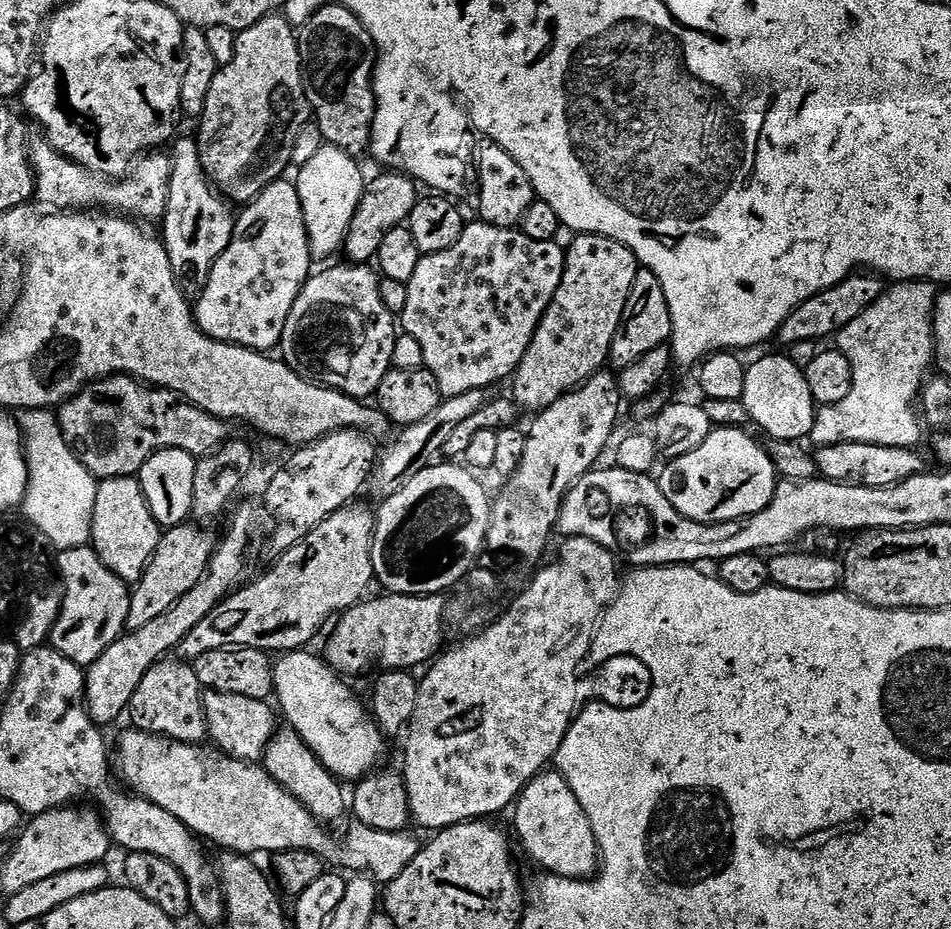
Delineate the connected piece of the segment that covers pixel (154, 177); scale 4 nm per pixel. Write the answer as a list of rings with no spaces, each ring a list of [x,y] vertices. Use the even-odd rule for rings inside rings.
[[[37,138],[36,141],[31,141],[29,150],[28,150],[28,158],[32,165],[32,172],[36,176],[36,194],[35,199],[39,201],[41,205],[45,209],[48,210],[55,210],[58,212],[66,212],[69,210],[111,210],[113,213],[116,214],[123,214],[129,218],[135,218],[137,221],[140,222],[148,222],[144,220],[156,220],[156,222],[163,221],[164,219],[164,211],[166,210],[166,206],[168,205],[168,195],[170,194],[170,178],[172,177],[172,157],[171,155],[165,154],[163,156],[163,151],[160,150],[153,150],[143,156],[140,157],[139,160],[136,161],[133,169],[131,172],[128,173],[127,176],[117,179],[115,182],[113,182],[109,177],[106,176],[97,176],[96,173],[91,172],[90,170],[86,170],[82,165],[74,162],[70,158],[66,158],[62,155],[61,152],[58,150],[54,150],[54,146],[50,146],[50,142],[48,140],[45,140],[43,138]]]

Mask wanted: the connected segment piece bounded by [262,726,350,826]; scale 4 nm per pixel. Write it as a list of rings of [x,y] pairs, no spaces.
[[[287,726],[277,727],[272,740],[266,746],[262,767],[276,779],[277,782],[290,795],[298,798],[306,810],[325,826],[332,826],[335,820],[340,820],[349,811],[350,804],[346,799],[346,788],[332,771],[320,762],[312,753],[312,748],[306,746],[306,742],[293,728]]]

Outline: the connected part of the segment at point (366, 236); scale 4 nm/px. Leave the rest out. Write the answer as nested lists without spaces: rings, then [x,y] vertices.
[[[391,170],[381,173],[381,176],[376,176],[373,180],[371,177],[365,183],[358,210],[354,210],[354,222],[350,222],[348,236],[344,239],[343,255],[348,255],[345,257],[353,264],[367,265],[375,261],[386,234],[390,234],[390,230],[401,227],[407,221],[410,210],[414,210],[418,199],[418,185],[411,176]]]

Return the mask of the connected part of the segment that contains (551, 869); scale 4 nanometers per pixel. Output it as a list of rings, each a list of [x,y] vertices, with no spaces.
[[[545,770],[533,778],[520,793],[515,812],[516,832],[533,860],[545,868],[545,873],[571,880],[586,880],[596,875],[598,849],[590,818],[586,818],[582,802],[574,798],[574,790],[570,790],[566,778],[559,772]]]

